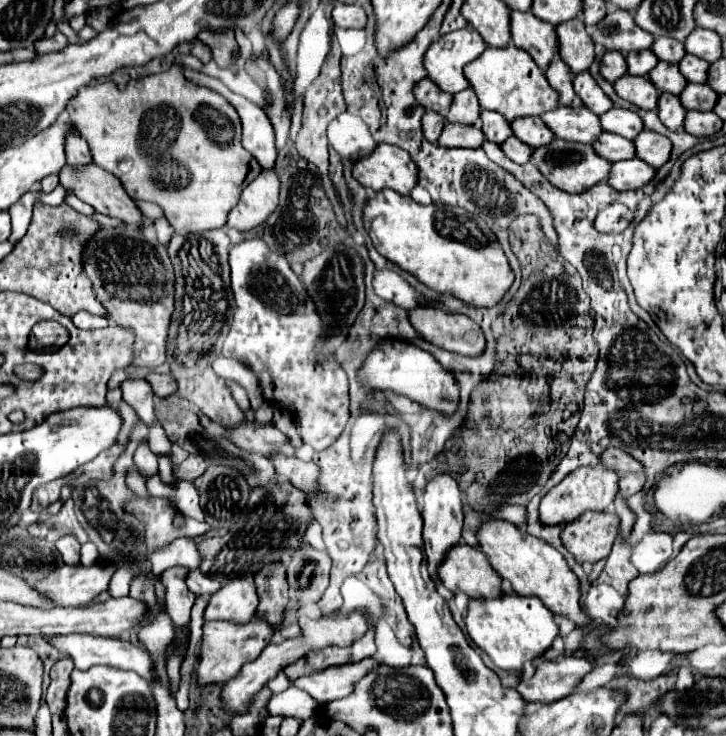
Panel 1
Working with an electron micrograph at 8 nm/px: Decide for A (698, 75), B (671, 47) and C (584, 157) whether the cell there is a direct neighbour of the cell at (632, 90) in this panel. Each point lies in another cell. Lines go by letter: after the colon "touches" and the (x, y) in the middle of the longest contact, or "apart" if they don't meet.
A: apart
B: apart
C: apart

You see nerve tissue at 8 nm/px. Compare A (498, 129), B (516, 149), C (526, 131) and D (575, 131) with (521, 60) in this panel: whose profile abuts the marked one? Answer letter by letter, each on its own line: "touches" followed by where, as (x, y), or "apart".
A: touches (497, 112)
B: apart
C: touches (524, 116)
D: touches (549, 110)

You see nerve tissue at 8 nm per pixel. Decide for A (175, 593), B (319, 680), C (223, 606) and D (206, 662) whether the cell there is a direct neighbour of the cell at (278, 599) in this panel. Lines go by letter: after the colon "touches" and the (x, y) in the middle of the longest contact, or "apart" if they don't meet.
A: apart
B: apart
C: touches (257, 594)
D: touches (268, 621)

